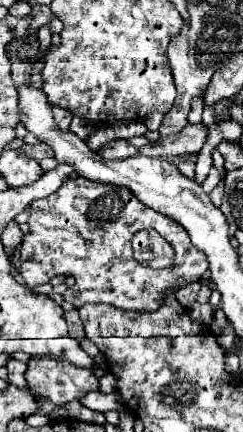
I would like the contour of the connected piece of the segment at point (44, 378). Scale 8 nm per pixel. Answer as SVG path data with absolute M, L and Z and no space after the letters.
M31 356L27 362L25 380L37 396L45 396L57 406L71 400L81 400L87 392L99 390L99 380L89 368L77 368L67 360L53 360L53 356Z

